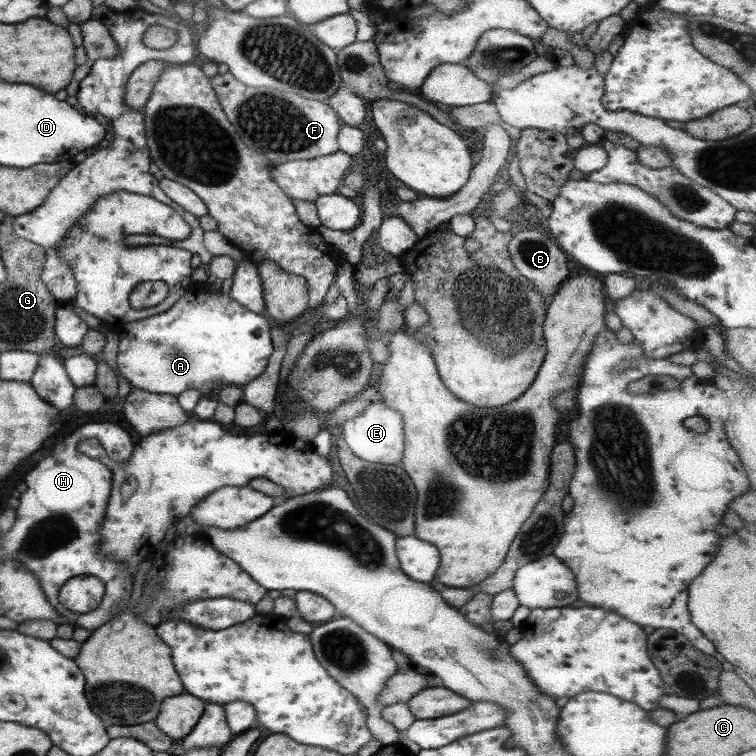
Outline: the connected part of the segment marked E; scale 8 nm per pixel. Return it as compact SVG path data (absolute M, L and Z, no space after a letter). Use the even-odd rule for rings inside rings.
M371 402L359 416L343 423L343 440L349 450L367 462L397 464L403 452L403 420L383 402Z

